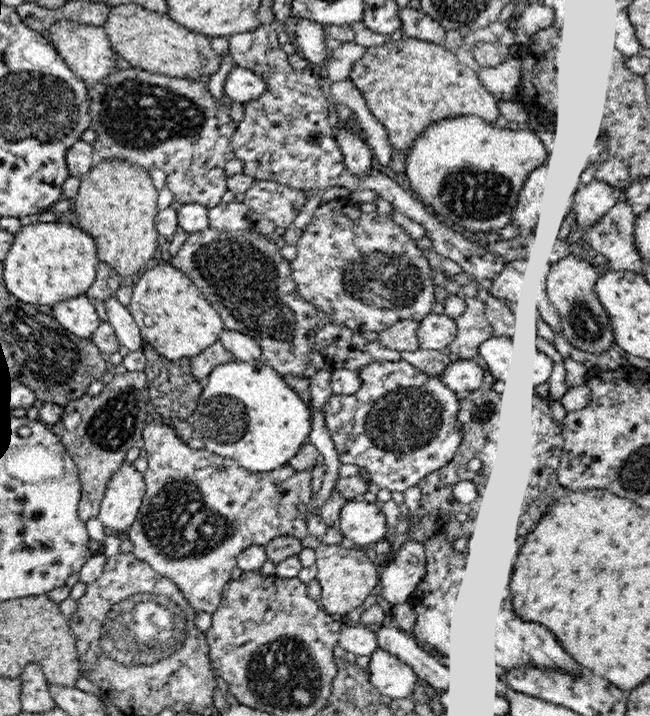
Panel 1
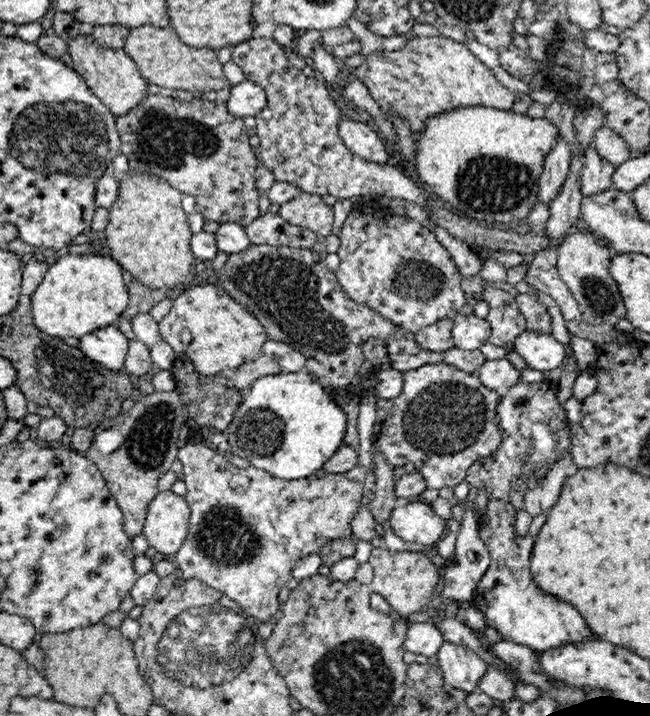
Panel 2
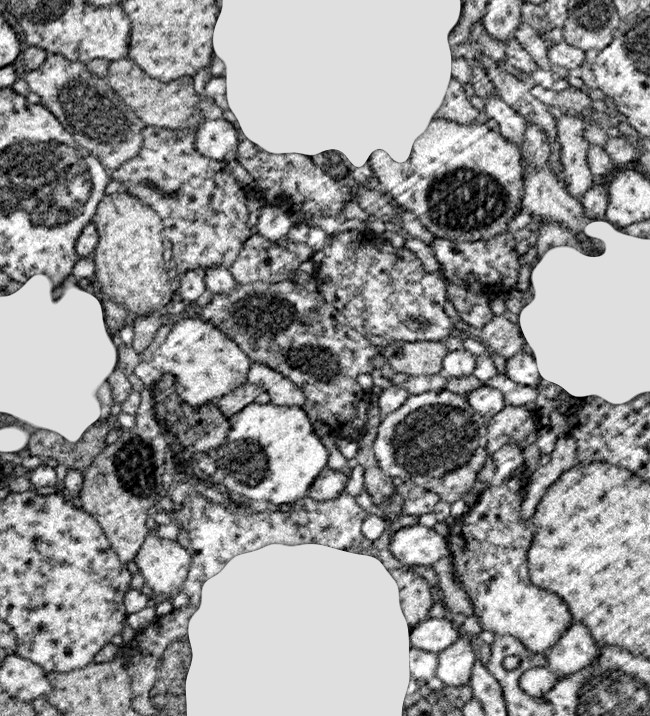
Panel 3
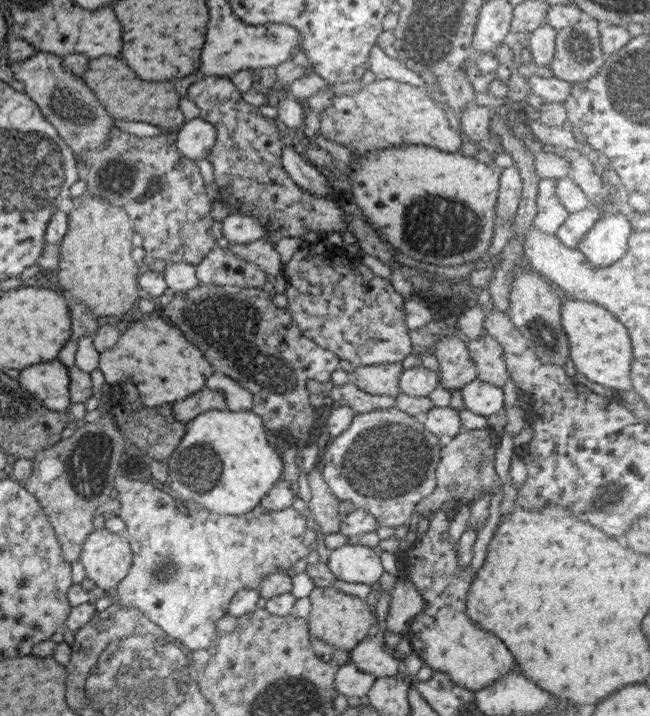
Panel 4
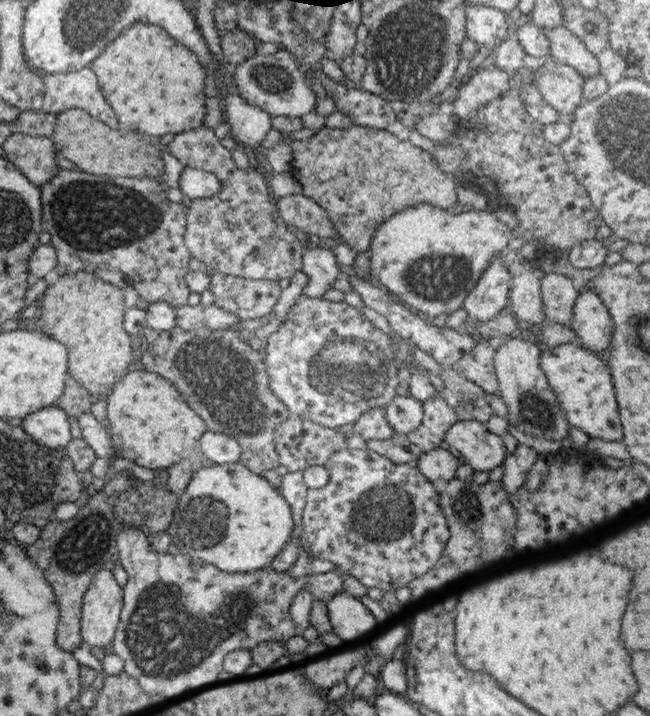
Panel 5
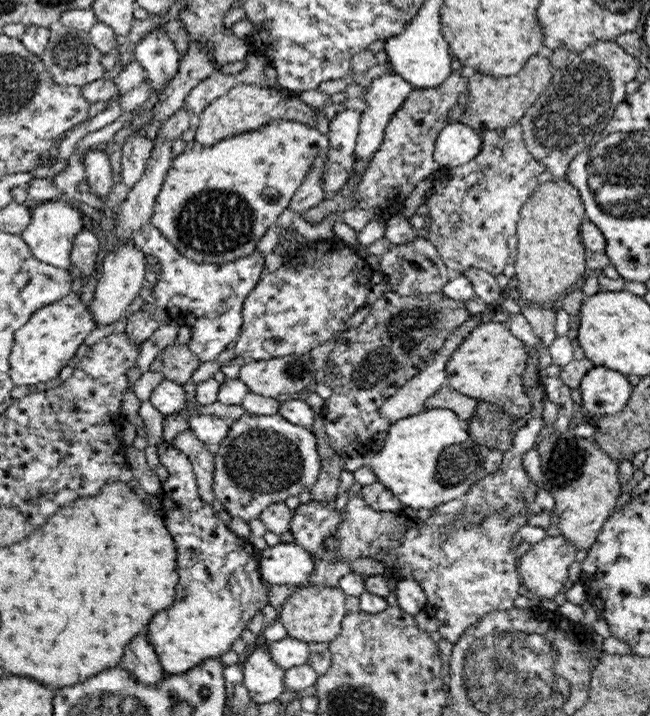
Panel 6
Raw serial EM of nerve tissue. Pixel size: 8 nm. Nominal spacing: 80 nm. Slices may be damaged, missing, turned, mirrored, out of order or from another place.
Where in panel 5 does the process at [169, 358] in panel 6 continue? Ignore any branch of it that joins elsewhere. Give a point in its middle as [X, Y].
[436, 416]

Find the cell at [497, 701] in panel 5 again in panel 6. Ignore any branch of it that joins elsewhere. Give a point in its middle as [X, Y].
[220, 589]

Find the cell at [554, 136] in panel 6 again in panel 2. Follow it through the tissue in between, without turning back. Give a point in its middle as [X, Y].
[111, 75]

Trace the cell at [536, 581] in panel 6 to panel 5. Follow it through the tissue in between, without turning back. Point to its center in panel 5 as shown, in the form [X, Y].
[102, 605]

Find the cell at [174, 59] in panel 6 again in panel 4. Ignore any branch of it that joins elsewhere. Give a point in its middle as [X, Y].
[494, 22]

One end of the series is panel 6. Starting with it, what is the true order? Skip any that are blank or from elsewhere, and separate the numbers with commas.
6, 3, 4, 2, 1, 5

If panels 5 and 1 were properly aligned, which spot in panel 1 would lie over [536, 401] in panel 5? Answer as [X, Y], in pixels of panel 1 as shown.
[585, 323]

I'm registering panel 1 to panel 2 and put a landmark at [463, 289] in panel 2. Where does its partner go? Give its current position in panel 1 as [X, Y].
[435, 293]

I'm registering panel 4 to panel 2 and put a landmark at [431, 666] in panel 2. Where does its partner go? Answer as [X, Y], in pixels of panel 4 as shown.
[363, 708]

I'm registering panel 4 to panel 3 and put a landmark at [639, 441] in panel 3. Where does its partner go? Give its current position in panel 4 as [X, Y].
[590, 479]

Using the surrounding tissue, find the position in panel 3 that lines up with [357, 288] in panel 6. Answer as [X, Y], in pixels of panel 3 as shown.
[326, 276]

